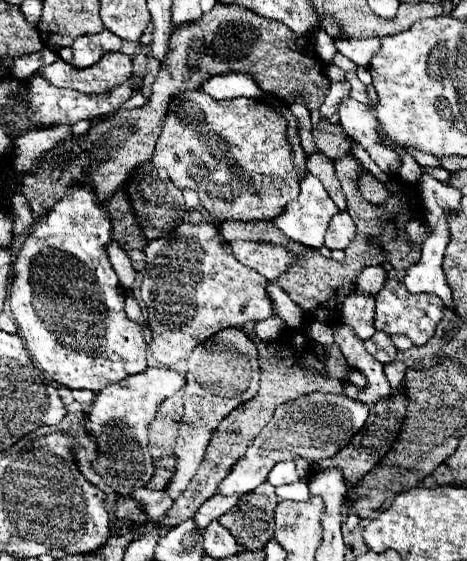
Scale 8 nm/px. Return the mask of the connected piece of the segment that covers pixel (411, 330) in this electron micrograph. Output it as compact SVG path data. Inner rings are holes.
M387 278L383 288L375 294L375 328L383 330L387 334L403 334L407 336L415 346L427 344L427 340L435 334L435 328L439 320L443 318L443 302L433 294L419 294L419 298L411 292L407 292L405 284L393 278Z

